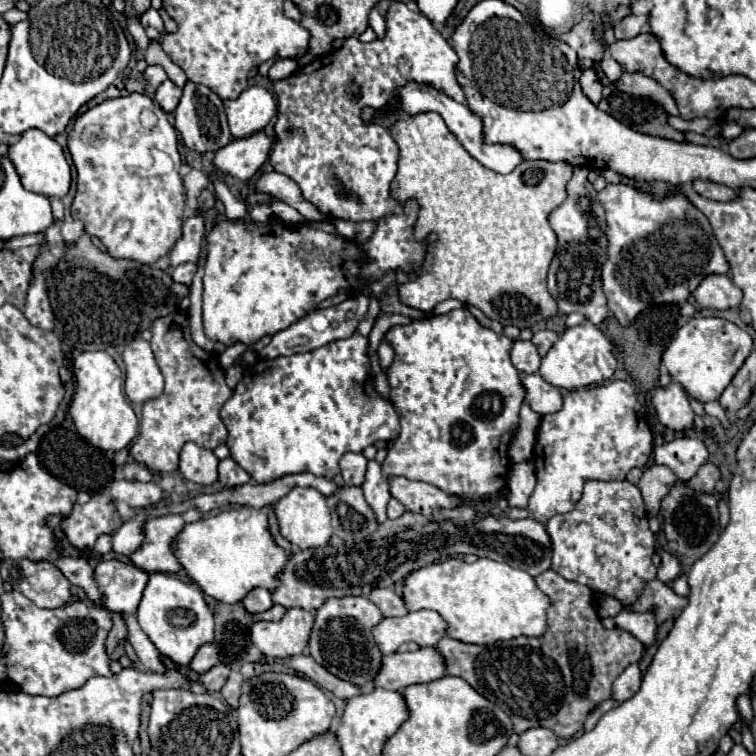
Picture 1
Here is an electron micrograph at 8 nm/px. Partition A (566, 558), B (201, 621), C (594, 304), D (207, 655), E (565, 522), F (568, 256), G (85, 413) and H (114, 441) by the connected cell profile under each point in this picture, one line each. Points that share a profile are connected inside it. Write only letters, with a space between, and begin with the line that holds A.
A E
B
C F
D
G H

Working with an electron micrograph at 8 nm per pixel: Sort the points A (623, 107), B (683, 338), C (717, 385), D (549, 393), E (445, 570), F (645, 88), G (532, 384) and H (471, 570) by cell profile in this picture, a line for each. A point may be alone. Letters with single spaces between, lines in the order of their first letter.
A
B C
D G
E H
F

